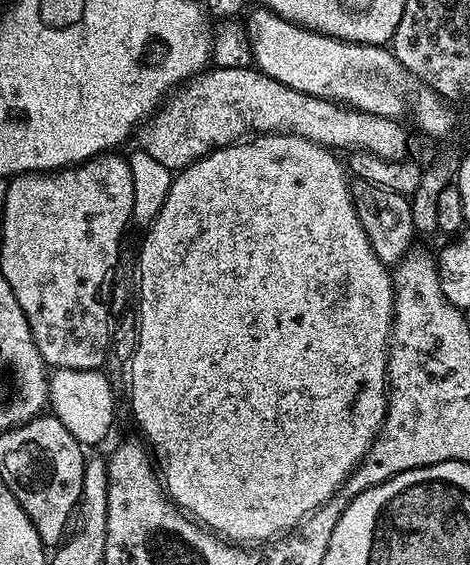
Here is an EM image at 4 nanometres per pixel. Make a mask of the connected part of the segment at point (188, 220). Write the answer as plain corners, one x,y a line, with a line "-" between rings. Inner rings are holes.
289,131
276,133
263,132
261,135
251,136
249,139
239,140
235,144
214,149
205,157
194,161
186,169
179,169
174,173
174,182
168,191
168,199
164,199
164,207
160,207
160,215
145,230
146,238
142,241
142,250
138,253
138,293
142,298
138,301
138,346
130,357
130,409
134,412
134,421
140,432
146,436
145,444
152,450
153,460
156,462
157,472
164,486
164,492
179,510
185,514
193,513
196,520
207,525
214,533
226,537
227,542
236,541
266,541
273,542
298,526
322,506
330,501
337,489
341,489
349,479
355,467
364,459
372,447
378,430
382,428
382,420
386,417
386,402
388,400
388,374
386,362
390,347
390,335
394,332
394,279
391,270
378,258
368,241
368,235
360,223
360,215
354,206
352,181
346,178
346,169
338,162
339,154
333,148
318,145
315,141
296,135

